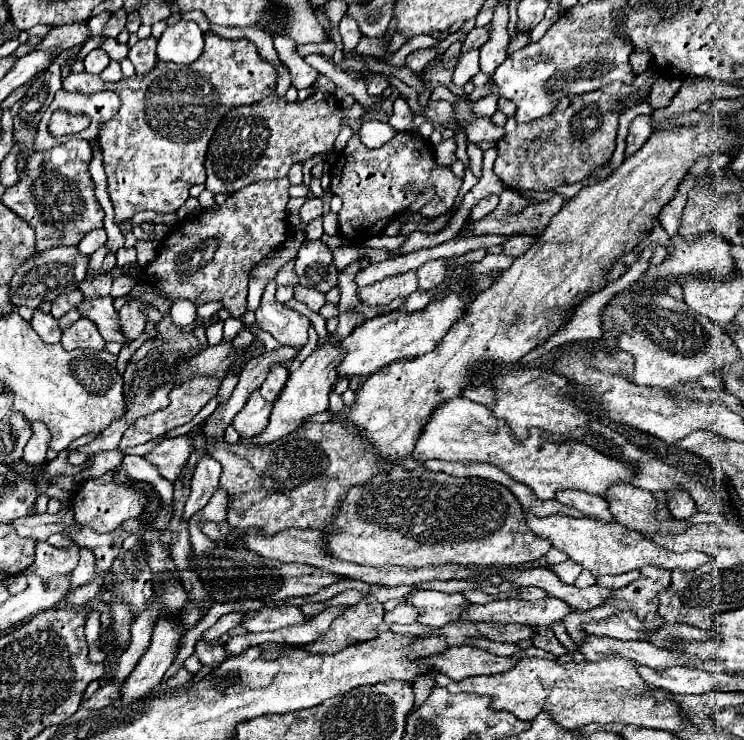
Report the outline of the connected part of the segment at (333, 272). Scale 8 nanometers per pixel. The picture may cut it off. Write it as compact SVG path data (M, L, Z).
M304 241L298 249L296 259L296 273L300 285L312 287L320 293L336 287L338 283L338 269L332 261L332 251L322 241Z

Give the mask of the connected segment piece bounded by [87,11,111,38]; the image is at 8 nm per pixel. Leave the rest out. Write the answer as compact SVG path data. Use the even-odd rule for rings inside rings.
M105 11L95 16L94 18L91 18L87 22L87 26L91 32L90 38L93 38L95 36L102 34L102 29L104 25L107 23L108 19L110 19L110 17L111 17L111 14Z

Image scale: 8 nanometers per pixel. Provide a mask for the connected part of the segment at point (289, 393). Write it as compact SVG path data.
M330 341L326 345L320 345L304 363L298 371L292 371L282 393L278 395L274 409L272 409L272 417L270 417L270 425L256 435L254 439L242 439L242 443L250 443L250 445L268 445L274 443L286 435L290 435L292 431L298 431L304 425L304 419L316 413L322 413L328 409L328 395L332 385L336 383L336 349L332 349L332 345L336 345L336 341Z

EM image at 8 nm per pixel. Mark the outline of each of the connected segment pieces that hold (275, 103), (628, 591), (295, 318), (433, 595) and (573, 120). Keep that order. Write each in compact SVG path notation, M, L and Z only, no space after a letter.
M314 93L308 99L294 103L266 97L264 101L236 107L224 117L224 121L220 121L210 141L206 155L206 189L214 195L232 195L252 181L286 177L294 161L308 161L318 153L332 151L344 119L354 131L360 129L358 117L362 111L364 107L360 103L342 109L330 93Z
M652 567L642 569L642 571L640 571L640 577L638 577L636 581L632 581L632 585L626 585L624 589L616 589L616 591L614 591L614 597L612 597L610 601L606 601L604 605L600 605L600 607L596 607L596 609L590 609L590 611L584 611L584 613L572 613L572 615L568 615L568 617L564 619L564 627L566 627L568 635L574 639L574 643L580 645L580 643L584 641L584 637L586 637L586 633L580 629L582 623L600 621L600 619L606 619L606 617L610 617L610 615L614 615L614 613L618 613L618 611L628 609L628 611L636 613L640 619L646 621L644 629L658 629L658 627L662 625L662 619L658 617L658 601L656 601L656 595L658 595L660 591L668 589L668 585L670 585L670 573L668 573L666 569L652 569Z
M270 279L264 289L262 303L256 309L256 321L282 345L302 349L308 343L308 329L312 323L302 313L292 311L282 303L278 303L274 299L274 293L276 293L276 281Z
M416 591L406 595L406 603L420 611L420 623L442 627L448 621L460 621L462 613L472 605L462 593L448 595L440 591Z
M646 71L636 75L634 85L612 83L592 93L564 95L552 113L530 123L518 123L516 131L506 133L506 137L498 141L494 173L512 191L550 191L588 177L596 167L604 165L612 157L618 117L624 111L626 101L642 99L654 81L656 73Z

